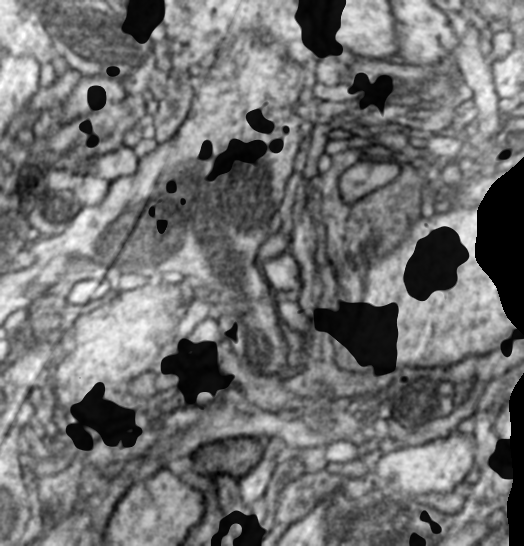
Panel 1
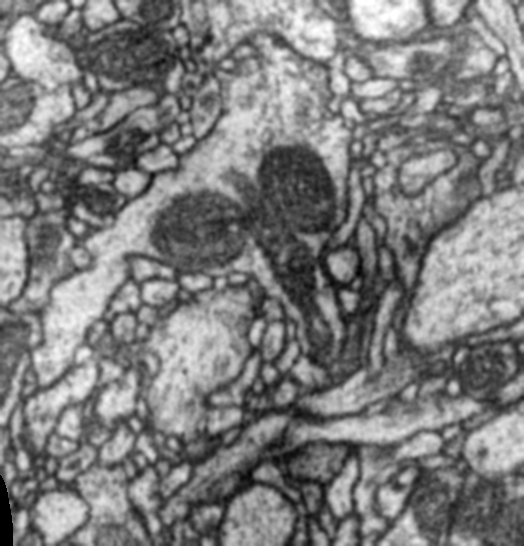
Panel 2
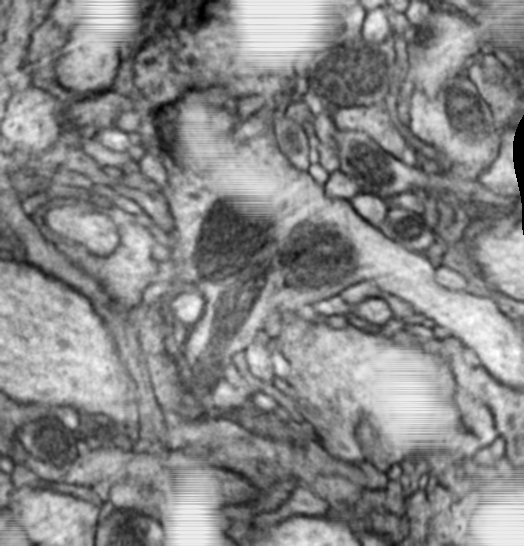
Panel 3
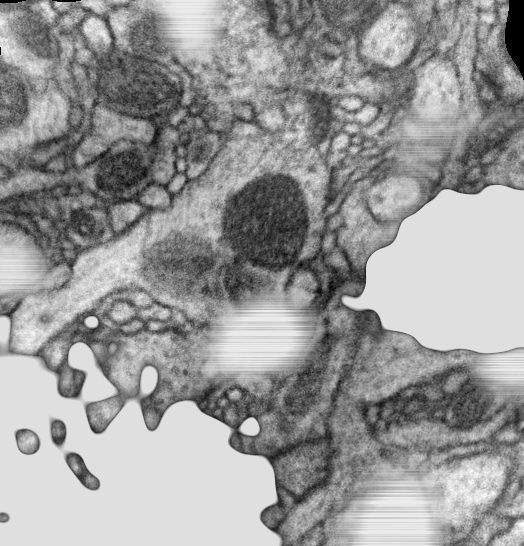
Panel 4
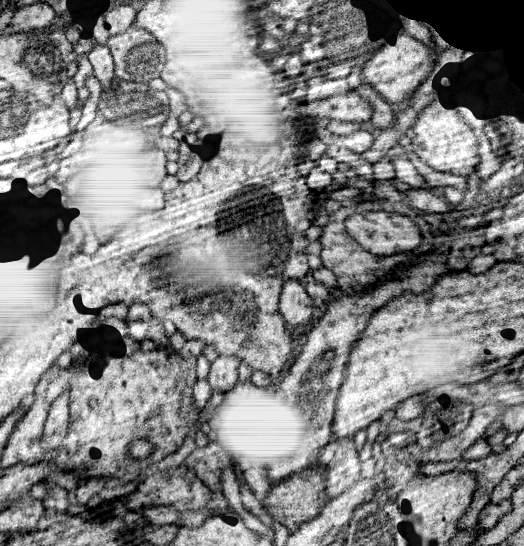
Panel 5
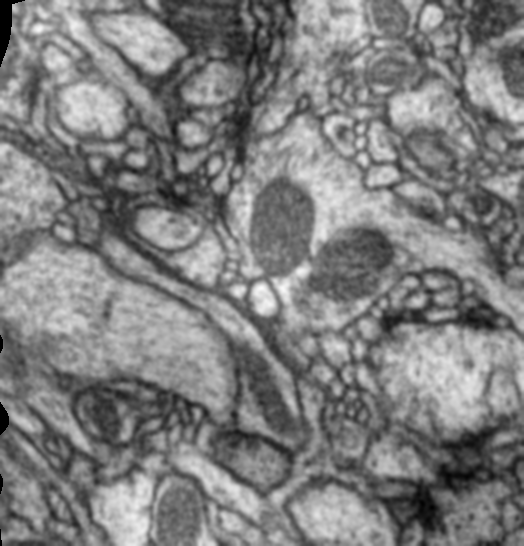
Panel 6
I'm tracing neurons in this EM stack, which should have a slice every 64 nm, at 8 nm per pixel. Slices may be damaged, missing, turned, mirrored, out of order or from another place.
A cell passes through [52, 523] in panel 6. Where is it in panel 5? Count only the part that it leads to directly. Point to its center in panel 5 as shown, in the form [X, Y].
[492, 513]

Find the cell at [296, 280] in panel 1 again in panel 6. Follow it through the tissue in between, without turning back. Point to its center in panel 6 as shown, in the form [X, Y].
[263, 301]

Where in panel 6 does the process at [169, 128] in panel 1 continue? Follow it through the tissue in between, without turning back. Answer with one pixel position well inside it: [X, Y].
[336, 126]

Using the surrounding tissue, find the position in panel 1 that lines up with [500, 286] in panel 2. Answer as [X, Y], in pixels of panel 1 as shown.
[439, 325]

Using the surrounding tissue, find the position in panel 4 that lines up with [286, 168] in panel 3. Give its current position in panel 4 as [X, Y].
[210, 172]

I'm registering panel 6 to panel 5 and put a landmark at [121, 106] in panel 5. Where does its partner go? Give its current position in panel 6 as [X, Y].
[413, 68]

